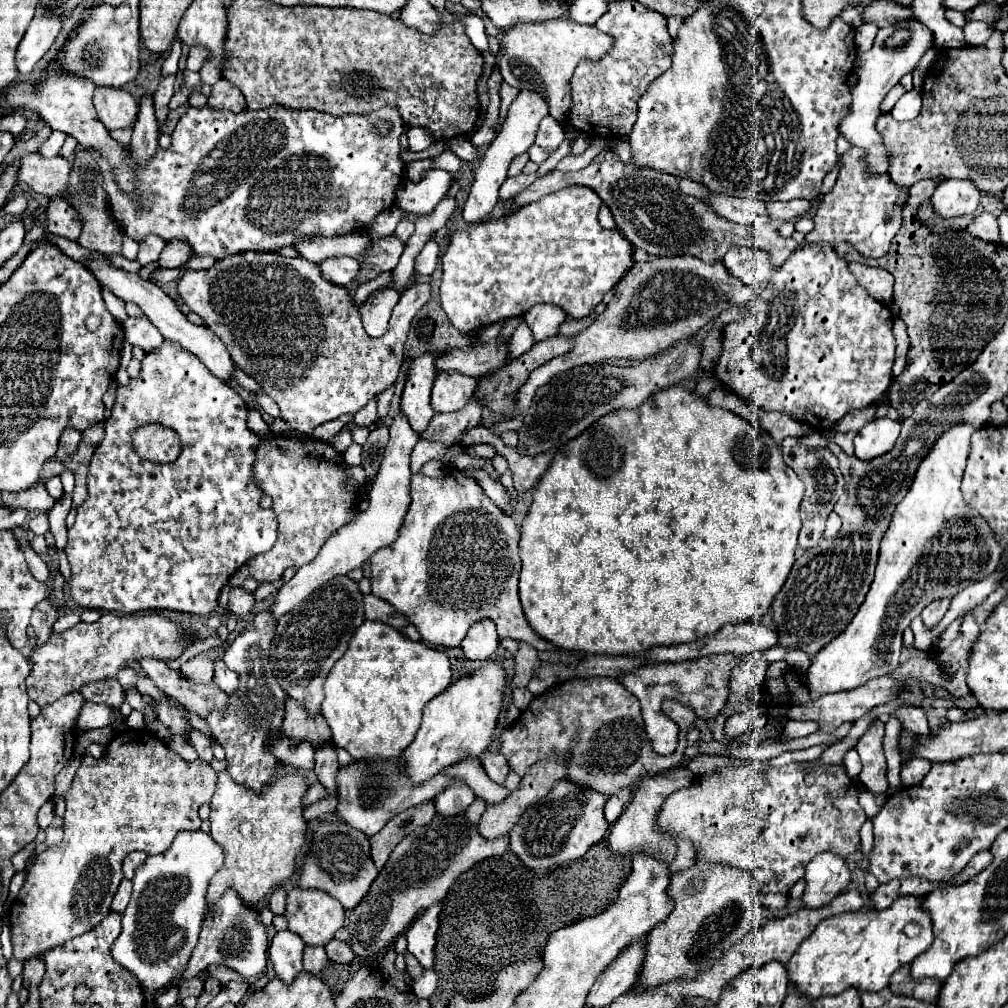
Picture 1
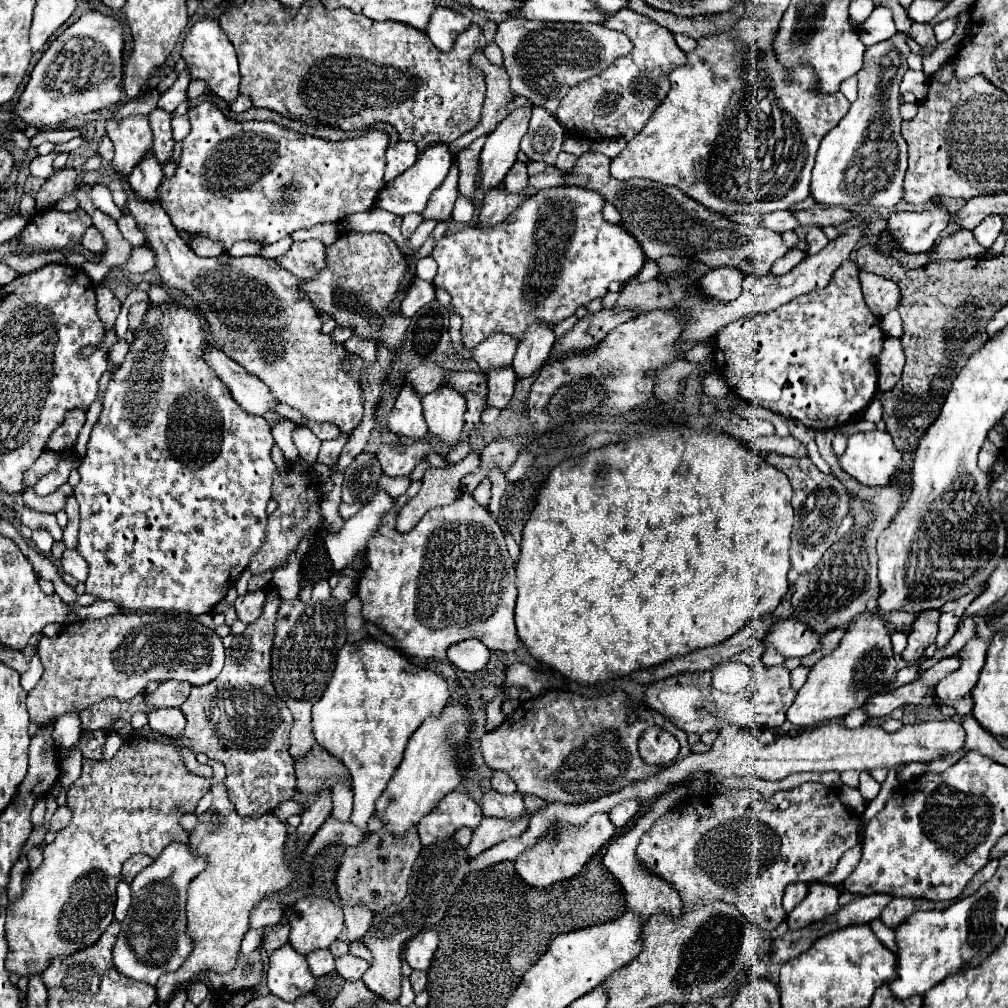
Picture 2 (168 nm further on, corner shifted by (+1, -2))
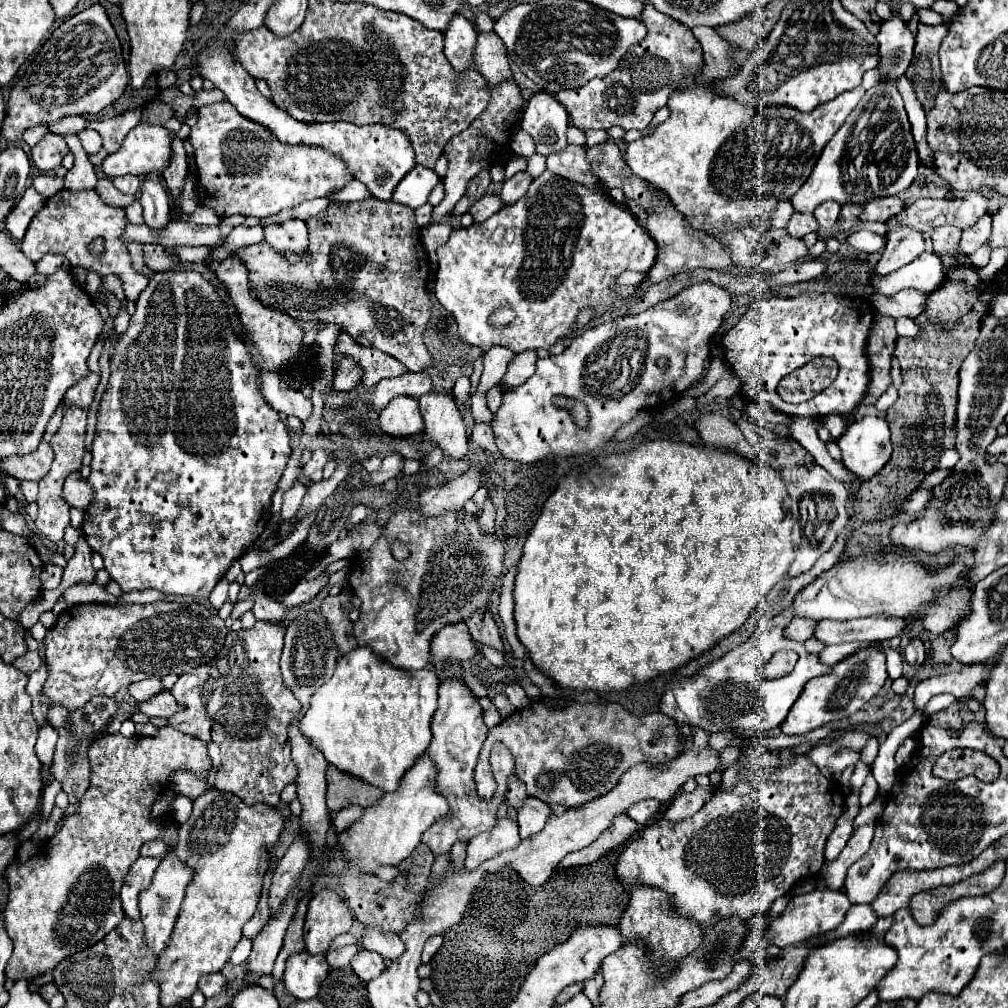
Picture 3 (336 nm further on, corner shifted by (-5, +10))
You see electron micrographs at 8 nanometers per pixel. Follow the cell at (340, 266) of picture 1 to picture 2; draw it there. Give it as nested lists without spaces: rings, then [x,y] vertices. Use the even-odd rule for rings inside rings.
[[[307,240],[307,242],[293,242],[291,250],[277,258],[283,268],[287,268],[291,274],[299,278],[315,278],[323,268],[327,260],[327,248],[319,240]]]

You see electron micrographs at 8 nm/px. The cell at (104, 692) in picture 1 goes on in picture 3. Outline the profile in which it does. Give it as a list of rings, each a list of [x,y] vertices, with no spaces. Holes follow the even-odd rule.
[[[91,698],[83,708],[69,710],[65,726],[57,730],[59,740],[57,740],[57,748],[51,762],[51,772],[53,772],[53,778],[61,782],[71,804],[79,802],[91,784],[91,766],[89,766],[87,750],[93,744],[93,740],[101,734],[101,730],[107,726],[109,718],[117,714],[117,708],[119,706],[113,698]]]

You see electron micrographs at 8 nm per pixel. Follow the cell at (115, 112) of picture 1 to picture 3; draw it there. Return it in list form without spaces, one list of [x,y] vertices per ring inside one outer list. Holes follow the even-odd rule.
[[[137,124],[127,136],[125,142],[121,144],[121,148],[113,154],[109,154],[103,164],[101,170],[107,178],[117,178],[117,176],[125,176],[125,174],[135,174],[135,176],[147,176],[151,172],[155,174],[163,174],[171,162],[171,136],[169,130],[165,130],[163,126],[151,126],[151,124]]]

